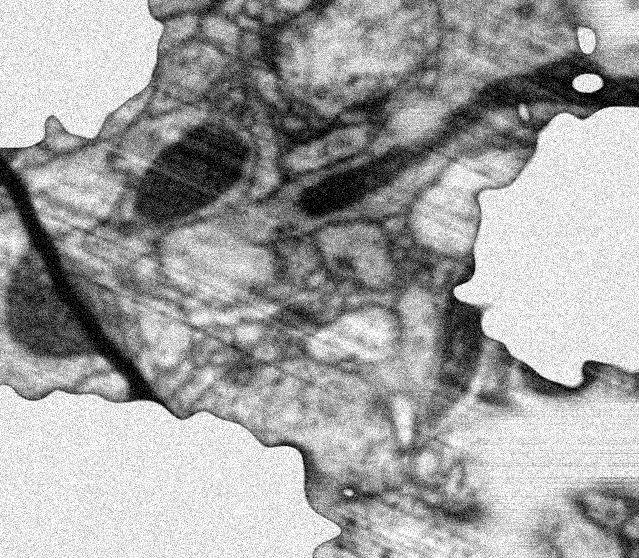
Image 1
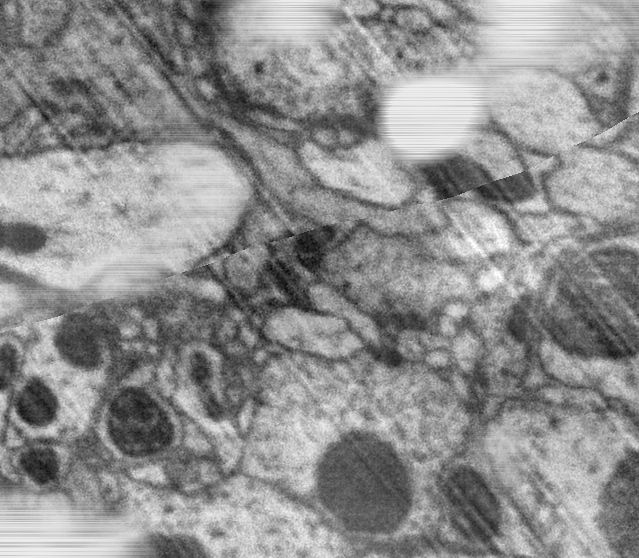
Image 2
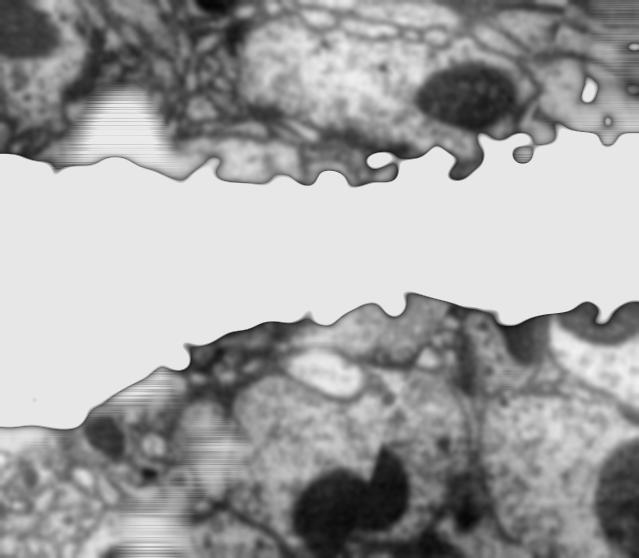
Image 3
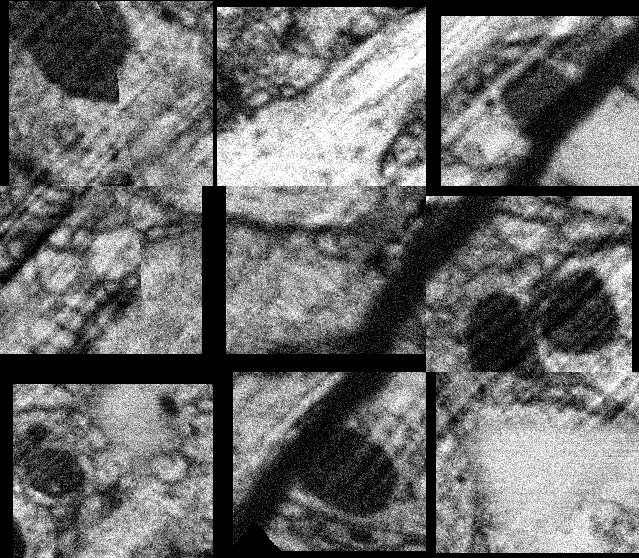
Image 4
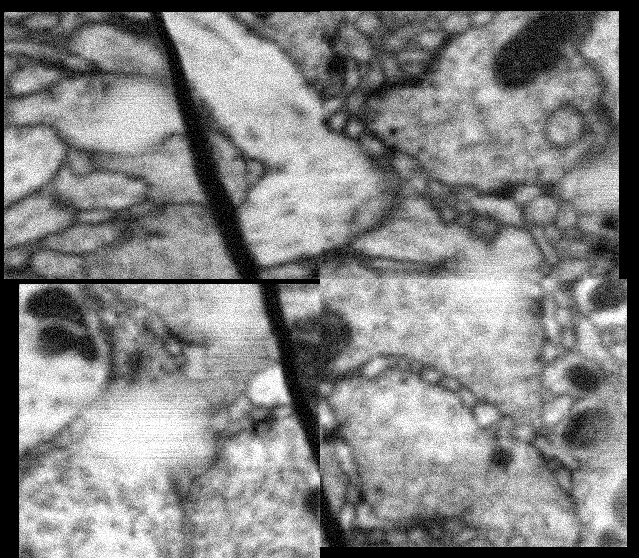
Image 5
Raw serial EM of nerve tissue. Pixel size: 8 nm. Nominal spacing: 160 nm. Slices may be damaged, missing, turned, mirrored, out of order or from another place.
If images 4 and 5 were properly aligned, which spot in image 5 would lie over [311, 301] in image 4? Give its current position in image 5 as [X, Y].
[338, 306]

